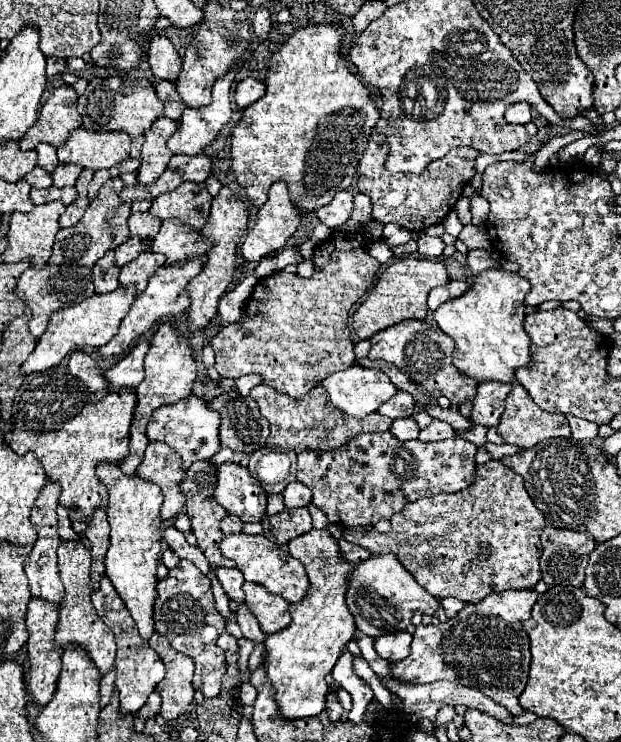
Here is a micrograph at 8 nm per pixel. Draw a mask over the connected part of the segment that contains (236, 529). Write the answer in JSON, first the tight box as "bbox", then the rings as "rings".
{"bbox":[221,516,243,534],"rings":[[[227,516],[223,522],[221,522],[221,530],[223,534],[239,534],[243,532],[243,522],[237,518],[237,516]]]}

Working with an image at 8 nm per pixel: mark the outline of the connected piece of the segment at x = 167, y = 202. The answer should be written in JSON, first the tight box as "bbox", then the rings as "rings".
{"bbox":[149,182,213,230],"rings":[[[183,182],[179,188],[163,192],[159,198],[155,198],[149,212],[161,220],[179,218],[189,222],[195,230],[201,230],[209,218],[211,200],[213,198],[209,196],[205,184]]]}

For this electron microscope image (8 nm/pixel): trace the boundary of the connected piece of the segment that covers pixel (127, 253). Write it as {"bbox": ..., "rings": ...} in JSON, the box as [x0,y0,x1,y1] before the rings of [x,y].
{"bbox":[115,236,151,266],"rings":[[[135,236],[135,238],[127,240],[125,244],[121,244],[121,246],[115,250],[115,262],[117,262],[119,266],[125,266],[125,264],[129,264],[131,260],[135,260],[141,252],[147,252],[149,246],[151,246],[149,240],[143,240],[143,238]]]}

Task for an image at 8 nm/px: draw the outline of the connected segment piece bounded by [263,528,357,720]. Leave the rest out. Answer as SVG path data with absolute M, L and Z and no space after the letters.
M309 530L307 534L287 544L289 554L297 558L309 576L311 588L305 598L289 604L291 624L265 638L265 670L275 686L275 700L287 718L307 718L325 710L325 676L331 674L335 662L347 648L347 642L355 638L355 620L345 604L347 580L355 570L353 564L343 560L337 540L327 530Z

